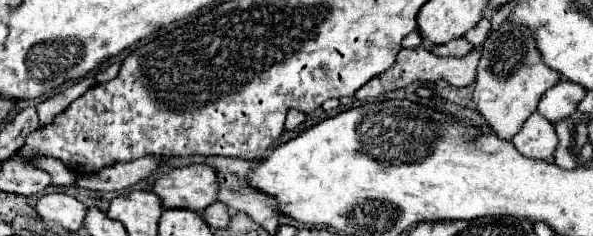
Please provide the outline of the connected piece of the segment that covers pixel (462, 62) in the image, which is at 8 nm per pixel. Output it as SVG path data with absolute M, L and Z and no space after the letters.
M417 47L417 49L401 49L399 55L397 55L397 61L393 63L393 67L381 75L377 75L375 79L367 81L357 93L355 97L357 99L369 99L369 97L377 97L381 93L387 93L387 91L393 91L395 87L401 89L401 87L407 87L415 81L421 81L421 83L433 83L437 79L445 79L447 83L451 83L453 87L467 87L471 83L475 83L475 73L477 73L477 65L479 65L479 59L481 59L481 47L475 47L471 49L467 55L463 57L437 57L433 55L429 49L425 47Z

